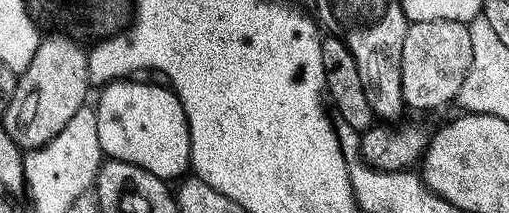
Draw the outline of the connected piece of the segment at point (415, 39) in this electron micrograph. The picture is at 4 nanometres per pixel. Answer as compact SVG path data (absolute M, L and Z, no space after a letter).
M452 20L410 22L404 36L402 57L402 91L407 107L414 110L434 110L457 99L460 84L472 68L474 41L469 25Z

